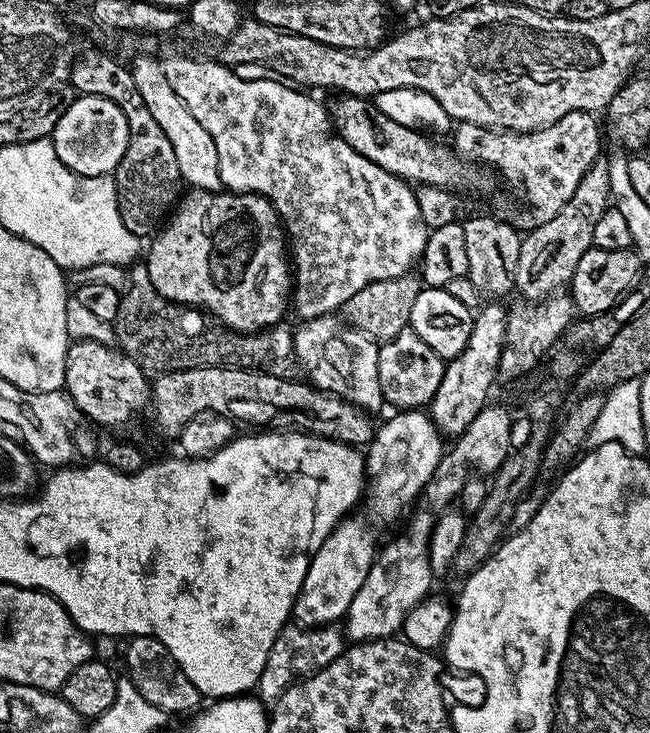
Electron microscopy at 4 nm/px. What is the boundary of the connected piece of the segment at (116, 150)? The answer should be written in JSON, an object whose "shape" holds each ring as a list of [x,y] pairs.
{"shape":[[[77,95],[72,105],[61,112],[58,126],[54,126],[50,137],[56,156],[71,172],[80,176],[106,176],[115,173],[118,162],[126,154],[130,130],[126,114],[101,96]]]}

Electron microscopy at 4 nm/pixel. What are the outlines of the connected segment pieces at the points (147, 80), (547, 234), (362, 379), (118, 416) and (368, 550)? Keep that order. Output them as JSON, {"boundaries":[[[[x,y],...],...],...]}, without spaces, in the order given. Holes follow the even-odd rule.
{"boundaries":[[[[140,56],[130,64],[130,71],[134,83],[142,93],[142,99],[146,101],[146,107],[150,109],[150,115],[156,119],[158,126],[162,126],[166,138],[170,138],[170,146],[174,146],[174,158],[178,158],[181,181],[185,185],[192,184],[188,186],[202,192],[221,191],[218,150],[214,150],[214,138],[206,134],[202,122],[198,122],[198,118],[194,118],[190,110],[186,110],[182,98],[174,94],[170,82],[166,82],[163,63],[152,56]]],[[[597,162],[586,170],[578,190],[570,194],[570,202],[542,226],[531,229],[521,239],[518,250],[518,270],[516,271],[517,293],[521,292],[528,302],[547,300],[561,290],[567,289],[572,282],[572,275],[586,250],[593,247],[594,226],[598,218],[610,207],[610,174],[607,163]]],[[[339,315],[319,316],[305,320],[295,329],[296,356],[307,383],[313,388],[339,396],[346,402],[364,409],[369,414],[376,414],[386,401],[382,386],[378,382],[378,354],[380,344],[345,324]],[[308,375],[308,376],[307,376]]],[[[72,340],[66,354],[63,391],[89,421],[104,428],[128,424],[150,404],[150,380],[137,364],[115,347],[93,340]]],[[[400,410],[392,415],[396,416],[375,429],[372,442],[366,448],[366,491],[362,497],[364,513],[361,516],[345,516],[326,542],[318,546],[306,570],[306,578],[296,595],[291,614],[291,619],[301,628],[323,628],[345,619],[355,594],[376,561],[376,528],[394,523],[403,514],[404,507],[425,491],[444,456],[445,437],[441,436],[440,429],[427,411]]]]}

